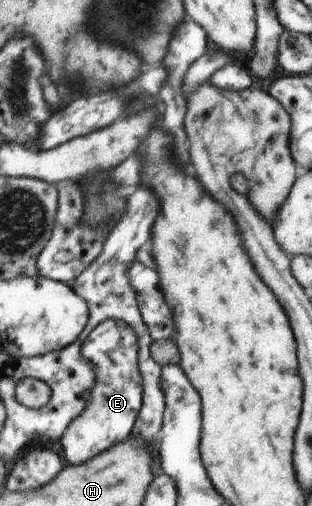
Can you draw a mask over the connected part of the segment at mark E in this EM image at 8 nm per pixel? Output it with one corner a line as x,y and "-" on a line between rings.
109,319
103,321
88,336
82,347
84,359
90,363
96,384
86,409
78,415
59,440
68,463
82,465
92,457
122,443
135,429
136,420
143,407
144,382
140,373
140,340
129,323

